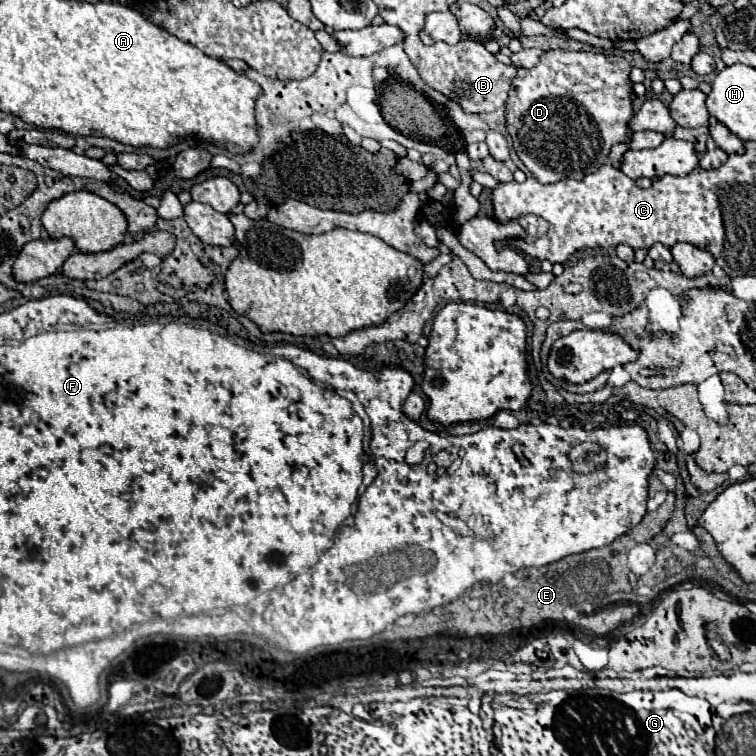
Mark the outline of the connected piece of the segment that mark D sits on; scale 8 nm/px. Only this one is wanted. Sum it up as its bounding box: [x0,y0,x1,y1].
[505,51,633,183]

